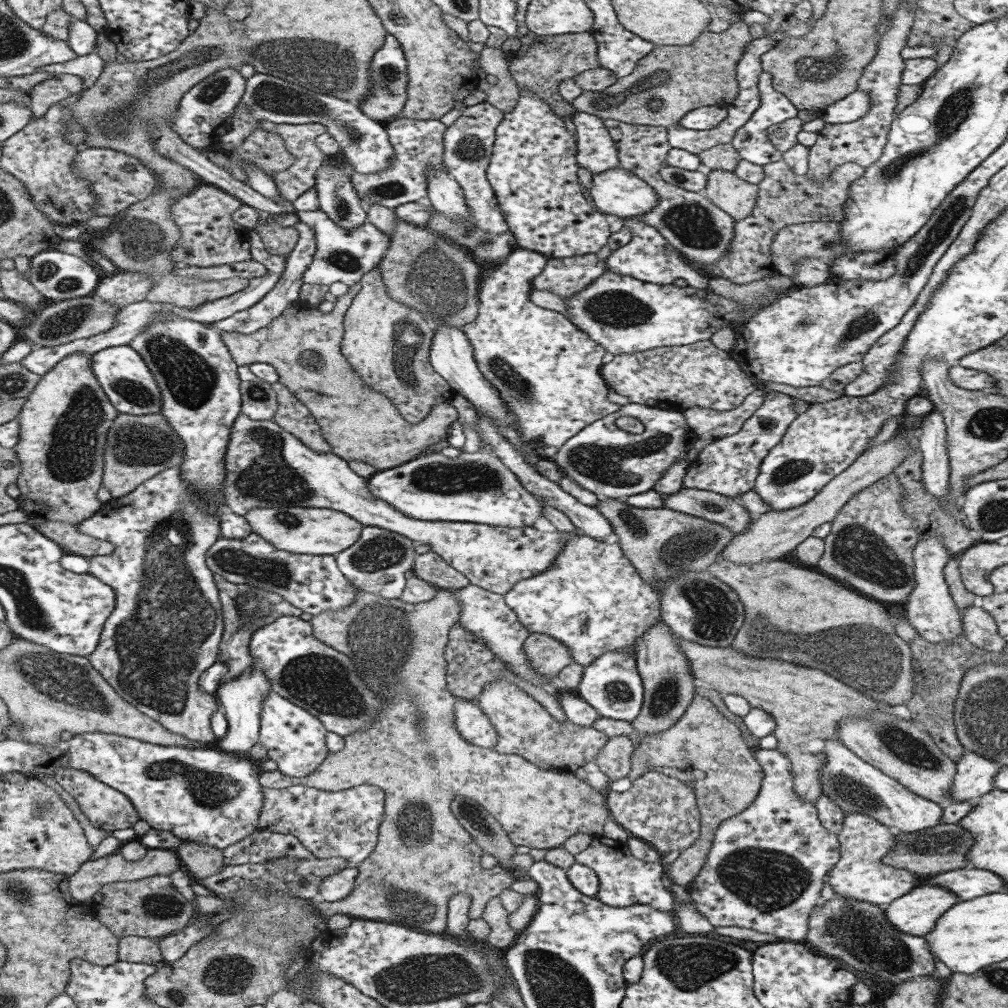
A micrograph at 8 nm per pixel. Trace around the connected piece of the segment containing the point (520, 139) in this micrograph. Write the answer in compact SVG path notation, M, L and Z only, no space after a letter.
M520 88L520 95L517 105L514 110L504 112L502 123L498 125L495 133L495 141L493 146L493 153L491 154L491 161L487 168L487 179L494 189L496 198L498 199L500 208L504 213L506 222L511 228L511 233L515 236L515 244L518 247L534 250L534 252L543 254L547 259L549 258L566 258L577 257L578 255L597 253L604 245L607 244L610 238L610 220L611 218L605 213L598 211L590 202L588 195L578 183L578 166L577 162L577 137L570 134L566 129L564 119L558 116L537 94L527 88Z

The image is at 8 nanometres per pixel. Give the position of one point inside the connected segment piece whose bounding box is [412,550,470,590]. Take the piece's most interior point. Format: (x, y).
(431, 567)

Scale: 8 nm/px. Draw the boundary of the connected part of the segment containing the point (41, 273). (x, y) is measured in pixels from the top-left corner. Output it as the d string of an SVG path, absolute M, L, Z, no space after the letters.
M57 249L42 251L31 257L27 277L43 297L61 301L91 295L100 280L90 264L75 255Z

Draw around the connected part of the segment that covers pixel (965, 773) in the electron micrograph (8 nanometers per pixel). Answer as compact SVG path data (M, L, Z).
M966 750L957 762L950 789L951 798L955 802L966 802L994 790L993 778L1002 767L1002 764Z

